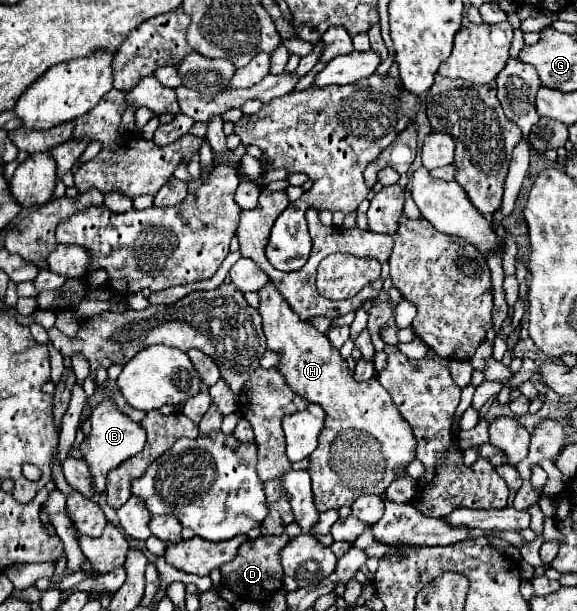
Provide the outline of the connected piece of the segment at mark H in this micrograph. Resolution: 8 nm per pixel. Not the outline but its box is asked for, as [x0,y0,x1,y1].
[259,283,415,513]

